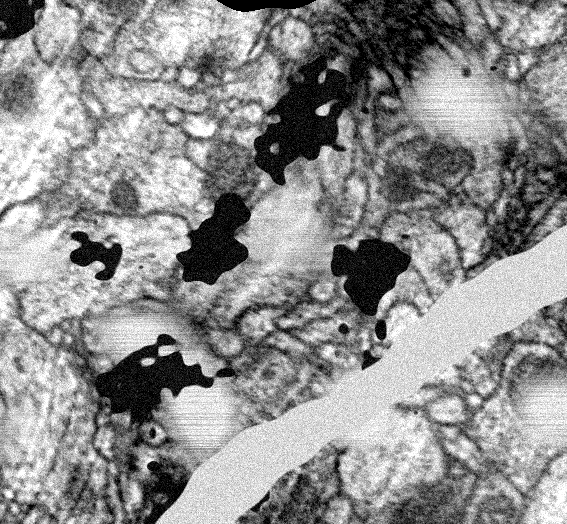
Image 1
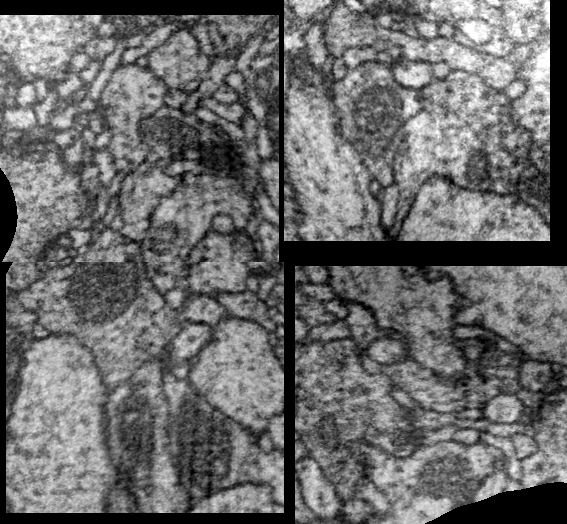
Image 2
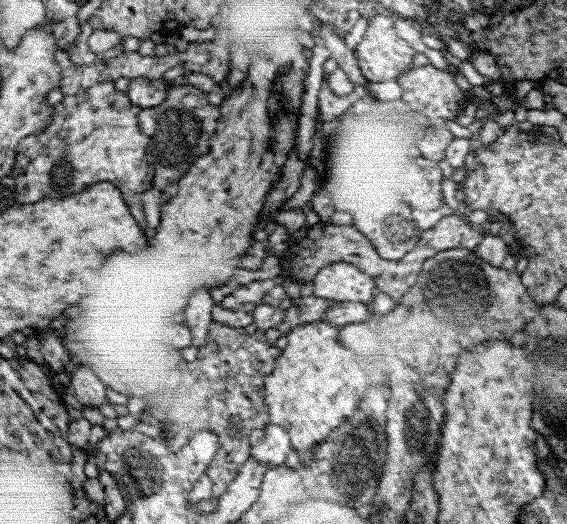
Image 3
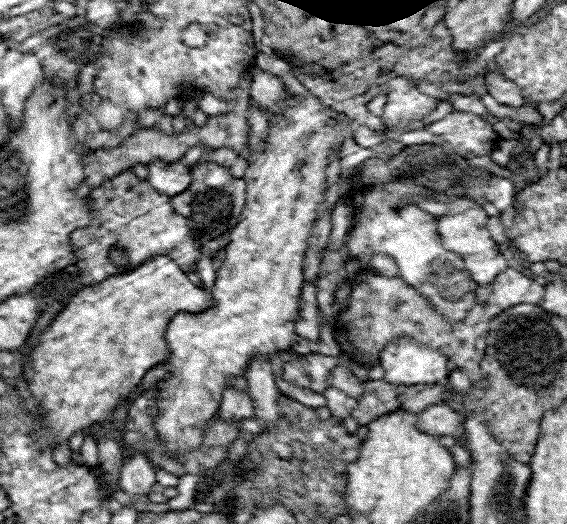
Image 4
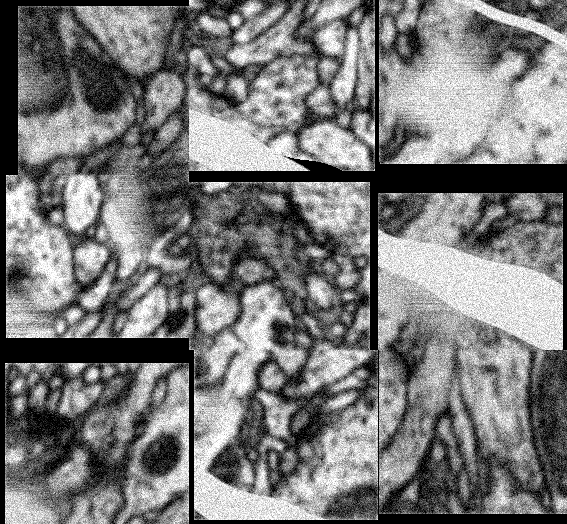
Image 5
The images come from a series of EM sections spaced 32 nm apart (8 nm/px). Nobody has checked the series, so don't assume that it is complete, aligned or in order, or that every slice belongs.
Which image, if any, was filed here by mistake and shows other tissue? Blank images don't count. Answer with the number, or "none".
5

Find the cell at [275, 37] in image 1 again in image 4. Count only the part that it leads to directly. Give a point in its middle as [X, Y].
[268, 91]

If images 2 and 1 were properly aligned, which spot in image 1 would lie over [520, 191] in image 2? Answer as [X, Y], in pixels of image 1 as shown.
[78, 207]

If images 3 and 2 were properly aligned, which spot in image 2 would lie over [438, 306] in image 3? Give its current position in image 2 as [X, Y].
[120, 300]

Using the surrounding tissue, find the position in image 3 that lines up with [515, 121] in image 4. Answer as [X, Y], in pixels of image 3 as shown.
[488, 90]

